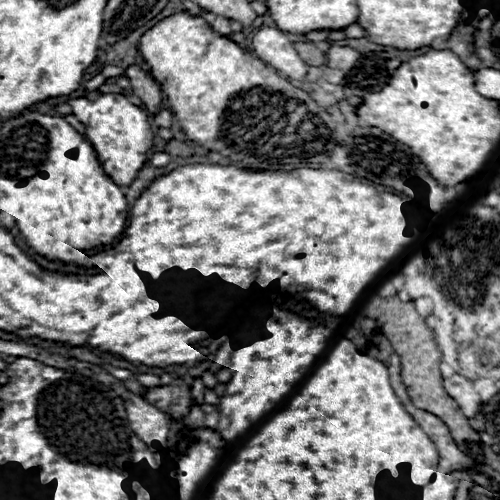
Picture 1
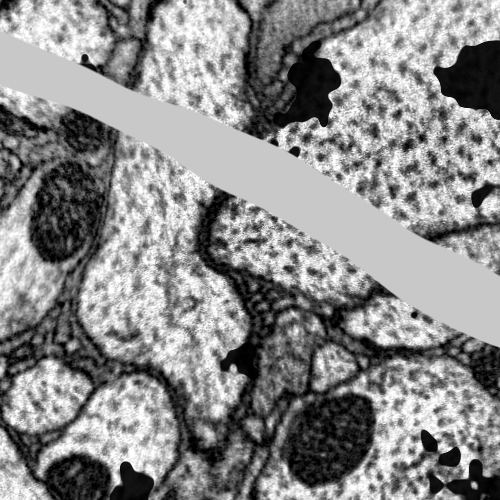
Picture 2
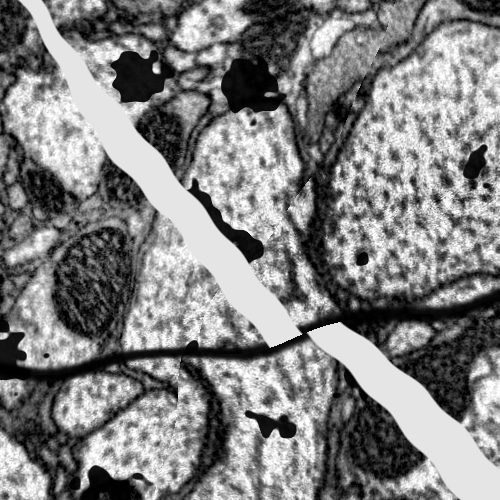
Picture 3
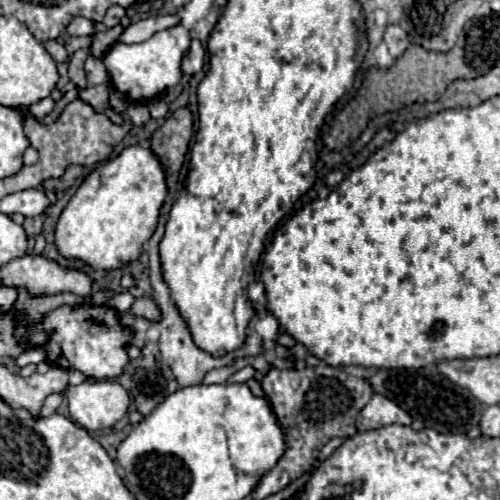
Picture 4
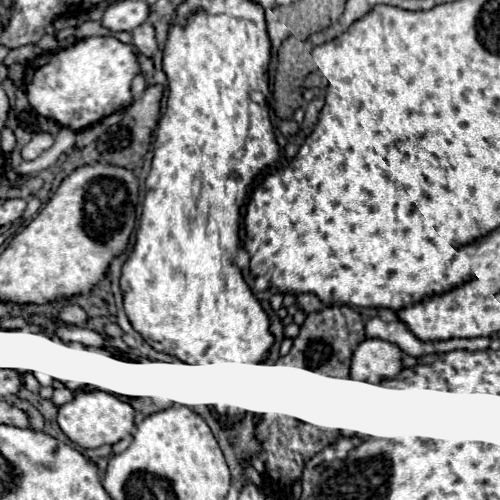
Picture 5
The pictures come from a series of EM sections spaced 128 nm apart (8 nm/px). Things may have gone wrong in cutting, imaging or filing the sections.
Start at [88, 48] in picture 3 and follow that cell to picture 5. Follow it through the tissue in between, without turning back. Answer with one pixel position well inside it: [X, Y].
[76, 87]

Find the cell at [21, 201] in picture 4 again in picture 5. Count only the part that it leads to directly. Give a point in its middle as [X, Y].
[12, 210]

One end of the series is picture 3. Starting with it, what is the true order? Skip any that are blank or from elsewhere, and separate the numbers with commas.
3, 1, 2, 5, 4

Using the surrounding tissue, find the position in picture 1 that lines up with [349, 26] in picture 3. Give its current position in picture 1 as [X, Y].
[447, 345]

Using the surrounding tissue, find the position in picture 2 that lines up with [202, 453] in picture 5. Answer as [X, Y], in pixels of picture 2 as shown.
[153, 418]

